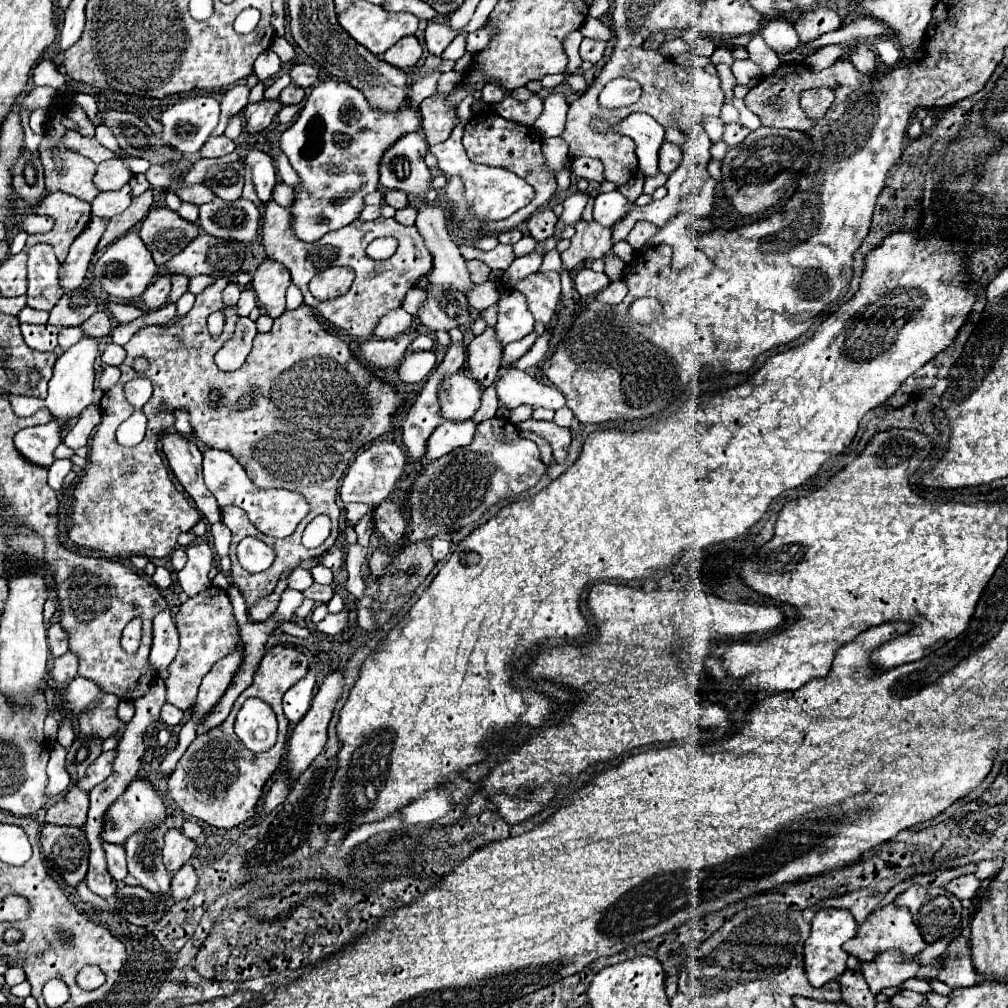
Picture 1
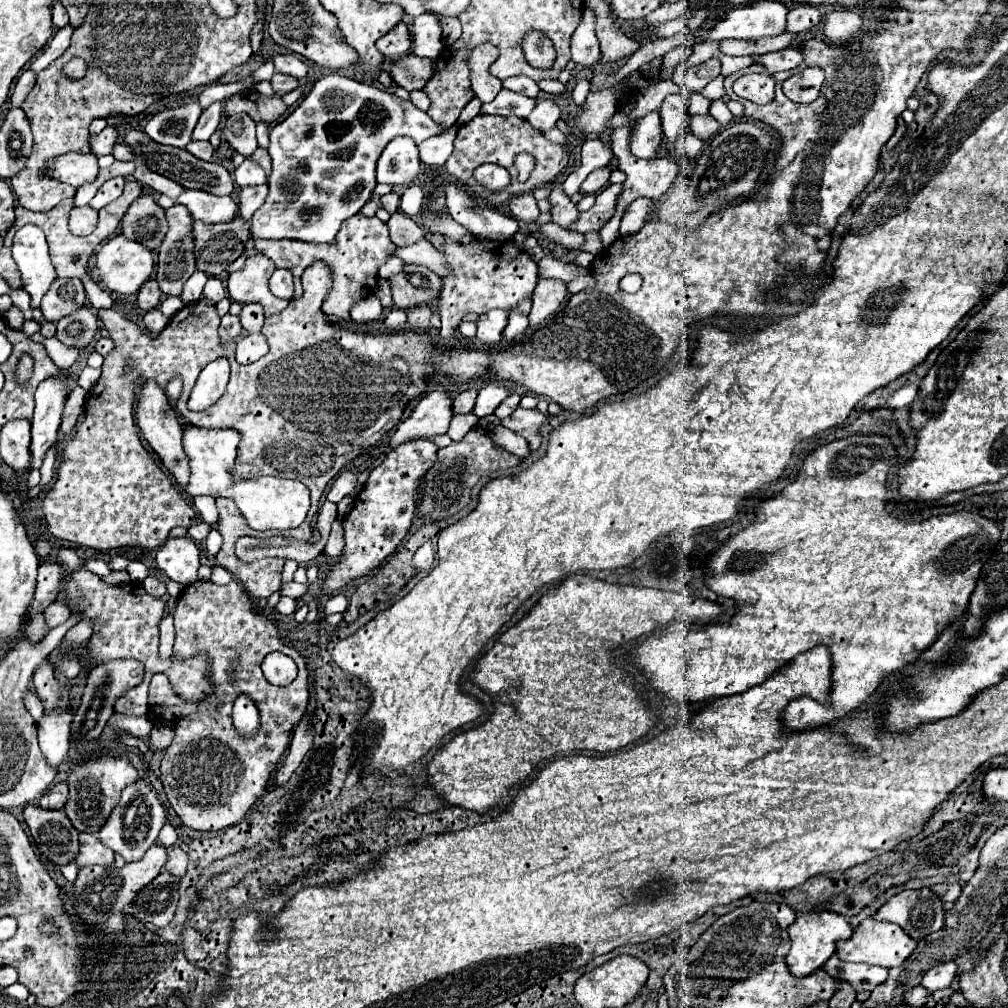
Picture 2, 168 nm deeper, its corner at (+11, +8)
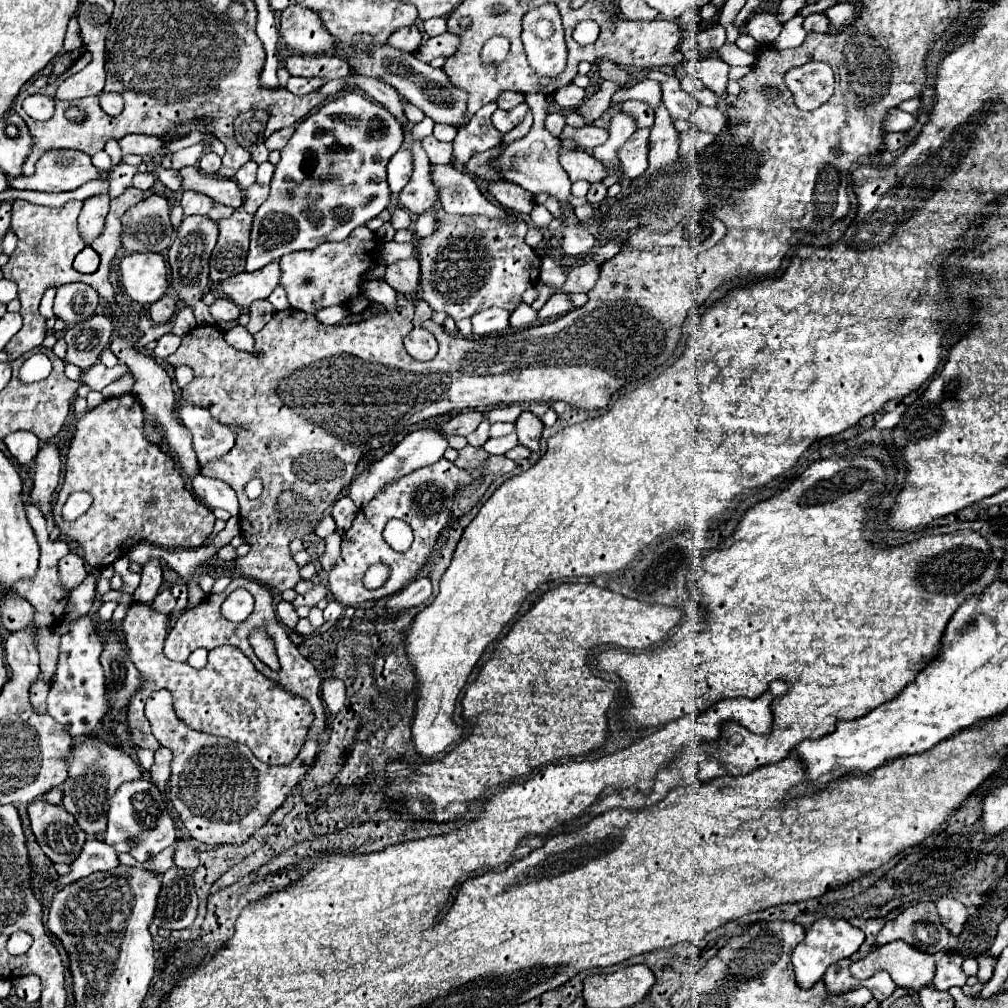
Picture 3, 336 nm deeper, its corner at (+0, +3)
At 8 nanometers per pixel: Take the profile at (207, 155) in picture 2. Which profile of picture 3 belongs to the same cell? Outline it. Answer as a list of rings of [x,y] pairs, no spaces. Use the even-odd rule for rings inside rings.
[[[213,151],[203,153],[203,157],[201,157],[201,161],[199,161],[199,169],[203,169],[203,173],[213,175],[213,173],[219,171],[219,167],[221,167],[221,157],[219,157],[219,155],[215,155]]]

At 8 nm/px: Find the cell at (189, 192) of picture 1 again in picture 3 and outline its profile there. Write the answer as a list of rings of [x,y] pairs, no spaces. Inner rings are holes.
[[[137,173],[135,179],[133,179],[133,185],[147,191],[147,189],[151,189],[155,185],[155,177],[151,173]]]

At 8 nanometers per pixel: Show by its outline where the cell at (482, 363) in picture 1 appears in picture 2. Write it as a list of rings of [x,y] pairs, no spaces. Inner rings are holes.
[[[476,388],[458,394],[452,402],[452,412],[454,414],[470,414],[472,408],[474,408],[474,402],[476,402],[476,394],[478,394]]]

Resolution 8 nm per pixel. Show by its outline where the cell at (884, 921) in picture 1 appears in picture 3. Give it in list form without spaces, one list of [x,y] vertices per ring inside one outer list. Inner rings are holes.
[[[897,939],[897,941],[891,941],[891,943],[885,943],[885,945],[877,945],[877,947],[871,947],[871,951],[861,957],[861,959],[853,959],[851,963],[851,973],[857,977],[857,979],[865,979],[869,975],[873,975],[875,971],[879,969],[885,969],[893,981],[897,983],[897,987],[905,987],[905,989],[921,989],[925,985],[931,983],[933,975],[935,975],[935,959],[933,955],[929,953],[923,953],[915,947],[911,947],[909,943]]]

